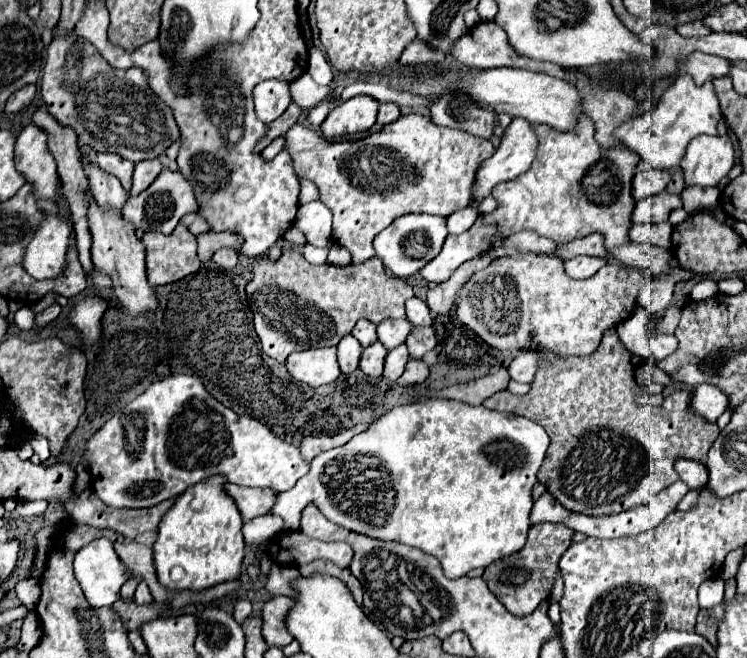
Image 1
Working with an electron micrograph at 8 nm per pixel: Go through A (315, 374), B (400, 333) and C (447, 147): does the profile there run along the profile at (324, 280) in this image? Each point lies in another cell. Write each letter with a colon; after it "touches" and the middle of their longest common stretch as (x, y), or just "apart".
A: touches (308, 348)
B: touches (391, 318)
C: touches (363, 261)

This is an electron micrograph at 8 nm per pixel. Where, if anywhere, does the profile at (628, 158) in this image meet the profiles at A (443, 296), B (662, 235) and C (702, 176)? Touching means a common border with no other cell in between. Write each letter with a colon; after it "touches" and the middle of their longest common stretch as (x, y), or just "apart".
A: touches (461, 265)
B: touches (628, 233)
C: apart

